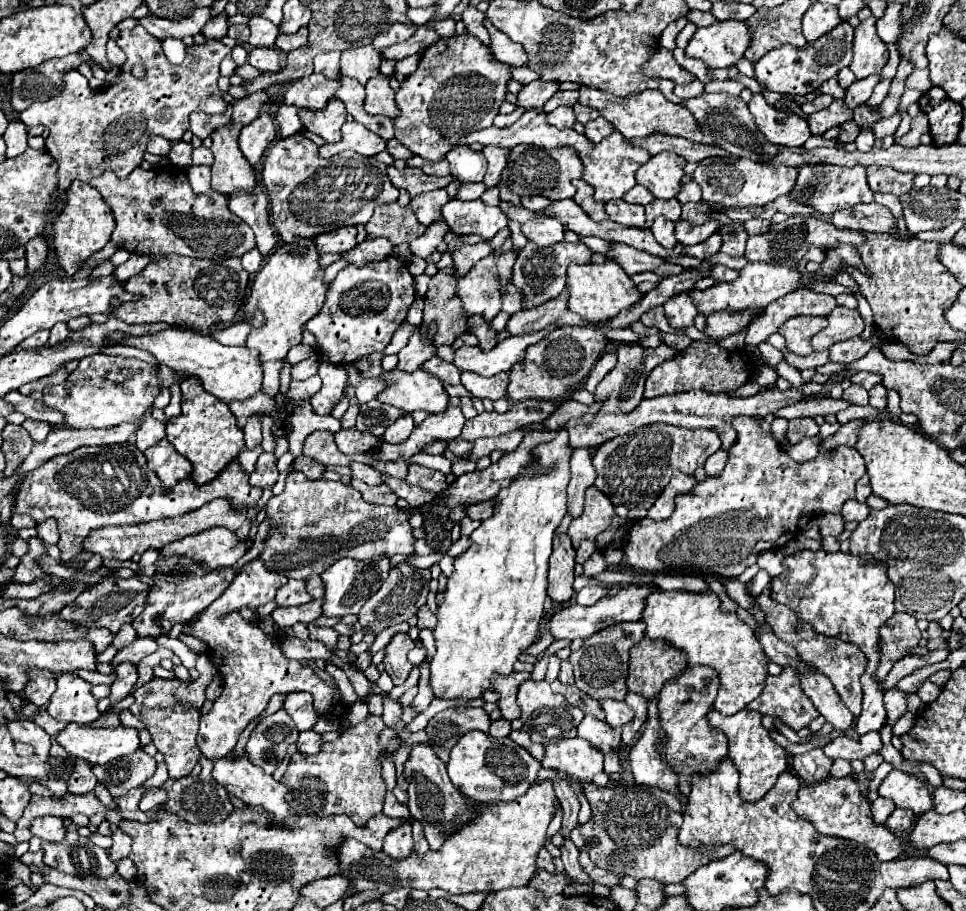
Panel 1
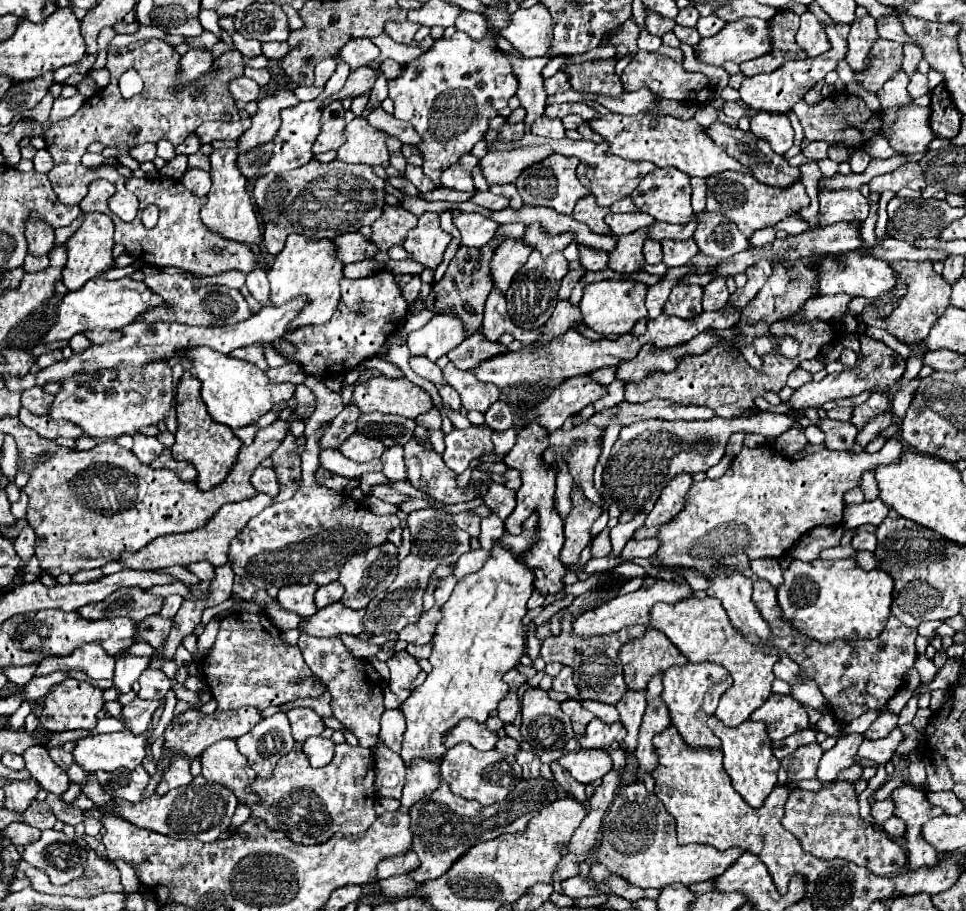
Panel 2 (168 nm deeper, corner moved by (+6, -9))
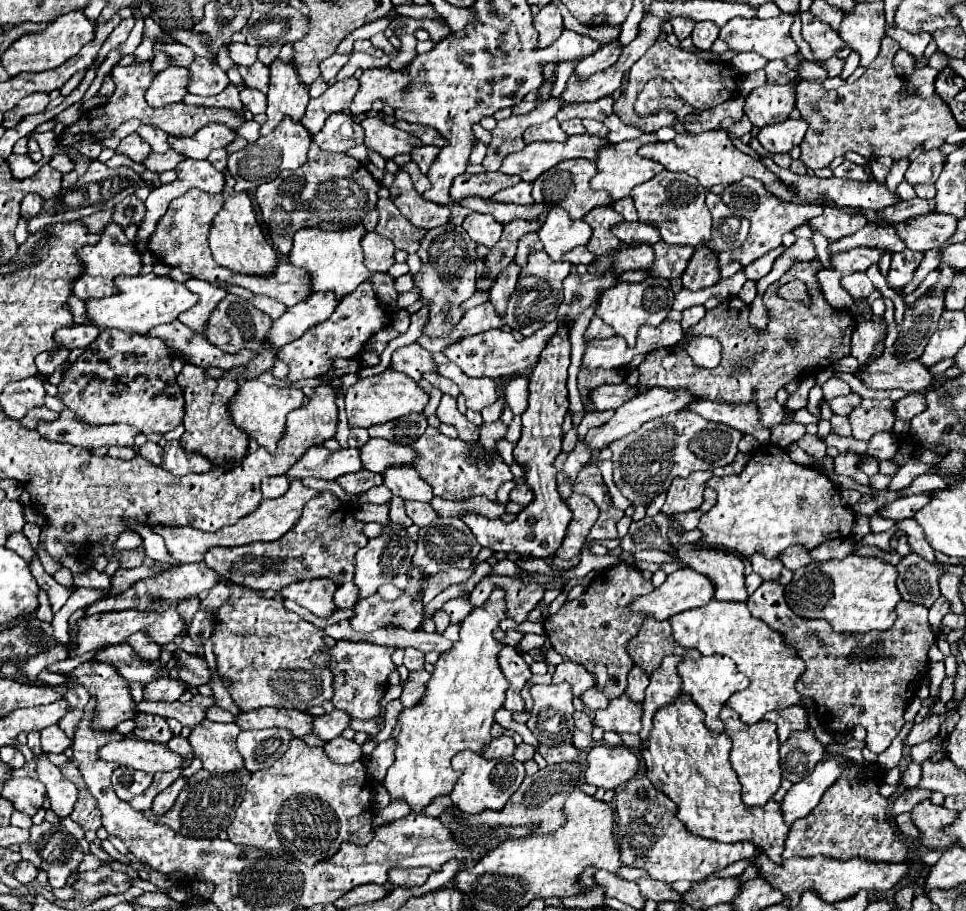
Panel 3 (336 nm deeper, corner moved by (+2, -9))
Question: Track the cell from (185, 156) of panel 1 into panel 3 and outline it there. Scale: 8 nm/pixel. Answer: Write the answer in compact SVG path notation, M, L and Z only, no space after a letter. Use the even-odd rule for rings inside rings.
M141 125L141 127L137 129L137 135L139 135L145 143L149 143L153 151L157 151L157 153L169 151L169 143L167 143L165 131L161 131L161 129L157 129L157 127L151 127L151 125Z

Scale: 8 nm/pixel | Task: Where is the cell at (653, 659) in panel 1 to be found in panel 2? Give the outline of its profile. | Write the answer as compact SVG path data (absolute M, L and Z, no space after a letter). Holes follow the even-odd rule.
M647 629L641 639L625 643L619 651L625 671L625 683L631 691L645 691L649 679L673 665L685 665L687 659L661 631Z

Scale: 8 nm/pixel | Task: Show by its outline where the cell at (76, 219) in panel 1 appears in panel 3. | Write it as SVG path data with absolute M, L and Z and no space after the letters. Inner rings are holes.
M109 223L105 227L105 231L101 233L101 241L97 245L85 245L79 251L79 259L83 261L85 273L73 283L73 295L81 301L89 301L89 299L101 299L101 297L109 297L117 293L117 285L115 285L115 277L121 275L139 275L141 267L143 267L143 259L141 253L137 251L135 243L131 243L123 229L117 223Z

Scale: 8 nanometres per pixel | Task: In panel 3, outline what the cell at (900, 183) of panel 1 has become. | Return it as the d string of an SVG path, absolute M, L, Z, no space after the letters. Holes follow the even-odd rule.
M939 149L933 151L923 151L917 159L911 161L905 179L911 185L925 185L925 183L935 183L939 179L939 173L945 165L945 155Z

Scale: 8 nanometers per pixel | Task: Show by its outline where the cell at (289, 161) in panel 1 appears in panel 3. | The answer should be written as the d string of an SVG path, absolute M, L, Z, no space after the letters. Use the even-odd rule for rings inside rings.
M311 143L311 153L305 165L293 171L281 171L273 181L257 187L255 199L261 209L263 221L279 253L289 255L293 247L293 235L305 227L321 229L349 229L363 223L365 215L377 205L379 181L347 153L331 153Z

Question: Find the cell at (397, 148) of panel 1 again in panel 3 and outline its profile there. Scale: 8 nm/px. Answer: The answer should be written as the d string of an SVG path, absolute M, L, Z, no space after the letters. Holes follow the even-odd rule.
M423 145L423 147L415 147L415 149L411 151L411 157L413 157L413 161L419 165L419 169L421 169L423 173L427 173L427 171L429 171L429 167L431 167L431 163L435 161L437 153L439 153L439 149L437 149L437 147Z

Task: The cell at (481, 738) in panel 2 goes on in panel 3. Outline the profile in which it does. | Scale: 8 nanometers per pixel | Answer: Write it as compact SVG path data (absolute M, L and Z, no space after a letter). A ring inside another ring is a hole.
M499 737L499 739L493 739L489 743L489 747L485 747L485 759L499 759L499 757L507 757L507 755L513 755L515 753L515 743L511 737Z

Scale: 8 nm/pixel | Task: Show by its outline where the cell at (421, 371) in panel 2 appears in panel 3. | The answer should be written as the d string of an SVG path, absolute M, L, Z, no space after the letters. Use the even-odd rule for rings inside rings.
M419 343L401 347L391 357L391 369L409 375L413 381L419 381L423 373L435 371L437 365L431 361L431 353L425 351Z

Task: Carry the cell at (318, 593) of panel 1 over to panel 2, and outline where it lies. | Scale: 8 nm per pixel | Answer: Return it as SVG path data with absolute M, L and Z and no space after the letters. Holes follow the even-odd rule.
M333 581L333 583L323 585L323 587L319 587L319 589L315 591L315 605L317 605L317 607L325 607L325 605L329 605L329 603L339 601L341 595L343 595L341 583Z

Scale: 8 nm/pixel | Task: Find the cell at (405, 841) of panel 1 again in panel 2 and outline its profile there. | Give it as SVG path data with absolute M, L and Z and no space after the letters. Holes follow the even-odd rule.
M407 851L405 855L395 855L395 857L387 857L377 865L377 877L385 879L391 875L401 875L401 873L409 873L419 865L419 859L413 851Z

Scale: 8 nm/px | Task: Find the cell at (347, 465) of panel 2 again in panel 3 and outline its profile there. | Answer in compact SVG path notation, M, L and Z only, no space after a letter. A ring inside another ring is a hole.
M323 445L311 447L293 469L287 471L287 479L301 479L301 477L315 477L315 479L325 479L333 481L341 475L353 473L361 469L361 461L357 459L357 449L339 449L339 451L329 451Z

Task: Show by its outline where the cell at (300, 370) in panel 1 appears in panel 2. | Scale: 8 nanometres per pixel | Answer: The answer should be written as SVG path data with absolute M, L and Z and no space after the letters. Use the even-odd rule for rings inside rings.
M209 347L185 349L181 351L181 357L185 357L193 365L191 371L201 381L201 399L207 405L207 411L213 415L215 421L225 423L231 429L257 423L257 419L275 403L287 401L295 393L293 383L273 383L253 363L221 355L217 351L211 351Z

